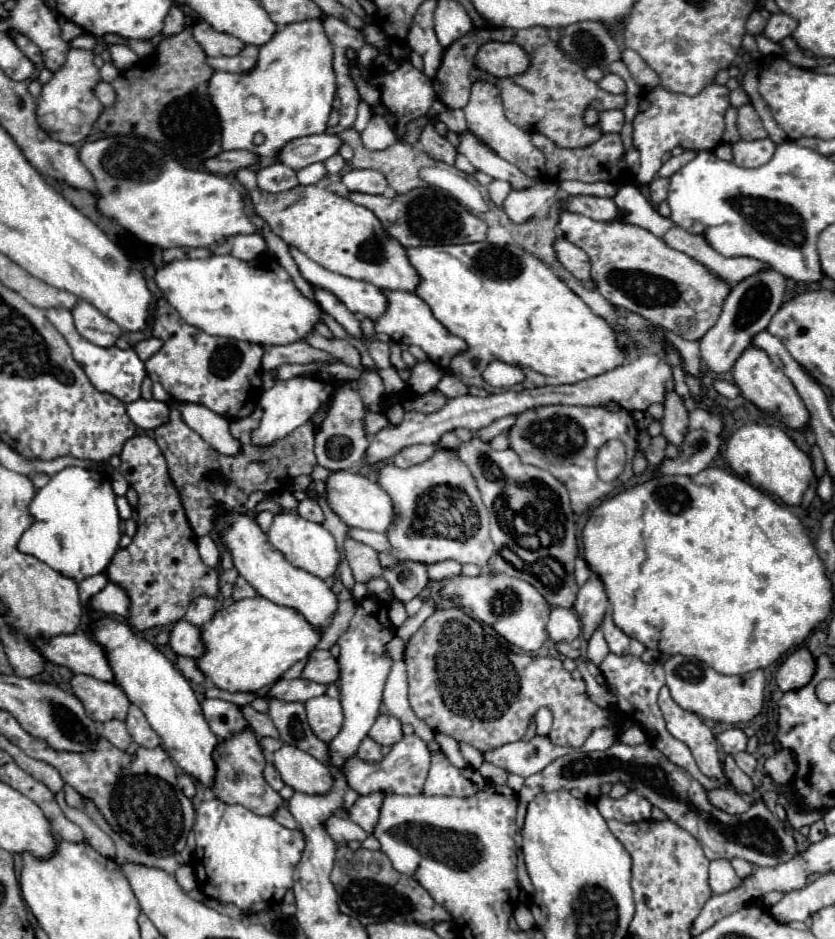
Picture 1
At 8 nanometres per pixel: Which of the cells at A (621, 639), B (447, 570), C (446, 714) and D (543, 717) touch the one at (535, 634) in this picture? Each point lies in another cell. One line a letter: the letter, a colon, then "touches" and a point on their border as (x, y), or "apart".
A: apart
B: touches (450, 577)
C: touches (472, 617)
D: apart

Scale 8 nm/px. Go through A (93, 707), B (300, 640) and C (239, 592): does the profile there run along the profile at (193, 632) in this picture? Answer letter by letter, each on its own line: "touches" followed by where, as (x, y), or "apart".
A: apart
B: touches (202, 643)
C: apart

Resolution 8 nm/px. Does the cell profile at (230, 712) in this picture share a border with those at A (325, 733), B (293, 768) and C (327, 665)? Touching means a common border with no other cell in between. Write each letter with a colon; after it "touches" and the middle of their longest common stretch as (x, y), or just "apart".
A: apart
B: apart
C: apart

